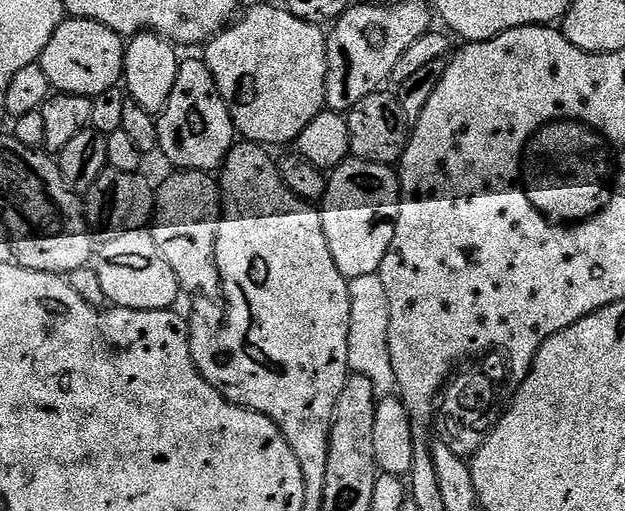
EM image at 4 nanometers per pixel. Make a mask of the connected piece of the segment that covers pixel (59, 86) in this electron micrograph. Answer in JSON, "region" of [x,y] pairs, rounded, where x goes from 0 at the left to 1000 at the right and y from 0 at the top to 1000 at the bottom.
{"region":[[[106,35],[67,100],[64,123],[93,180],[149,192],[197,155],[198,78],[173,51],[155,47],[150,39]]]}

